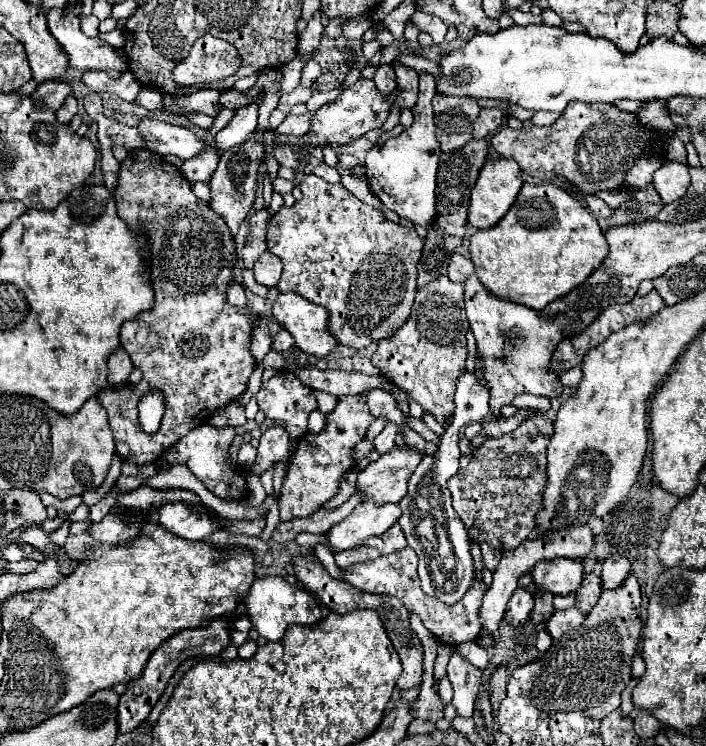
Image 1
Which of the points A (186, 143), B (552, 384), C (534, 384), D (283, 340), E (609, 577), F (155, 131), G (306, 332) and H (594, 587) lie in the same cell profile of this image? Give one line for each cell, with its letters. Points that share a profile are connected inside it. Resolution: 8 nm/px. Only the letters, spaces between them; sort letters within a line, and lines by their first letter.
A F
B C
D
E
G
H

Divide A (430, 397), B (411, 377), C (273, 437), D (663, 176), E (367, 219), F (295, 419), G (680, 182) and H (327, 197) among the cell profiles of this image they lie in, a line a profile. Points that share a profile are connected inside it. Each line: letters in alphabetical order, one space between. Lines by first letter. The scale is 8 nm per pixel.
A B
C
D G
E H
F

